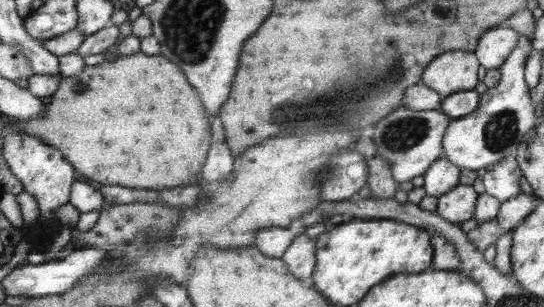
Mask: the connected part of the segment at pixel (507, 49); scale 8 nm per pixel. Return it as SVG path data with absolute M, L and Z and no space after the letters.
M494 26L482 34L473 52L481 58L482 67L486 67L486 71L497 70L517 46L518 40L520 34L510 27Z

